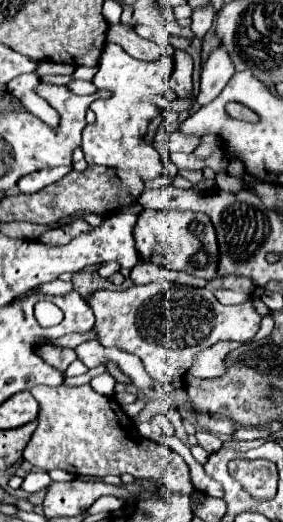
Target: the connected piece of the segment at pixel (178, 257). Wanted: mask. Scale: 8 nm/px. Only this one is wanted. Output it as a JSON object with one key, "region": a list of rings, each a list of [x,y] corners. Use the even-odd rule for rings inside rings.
{"region":[[[147,209],[139,215],[137,227],[135,227],[135,247],[141,255],[143,261],[149,261],[153,265],[173,269],[173,271],[185,271],[195,277],[205,277],[209,283],[221,281],[223,287],[231,291],[241,291],[241,293],[253,293],[253,283],[245,277],[217,277],[217,239],[215,239],[215,229],[205,213],[195,213],[195,211],[155,211]],[[193,227],[203,227],[203,233],[193,233]]]}

